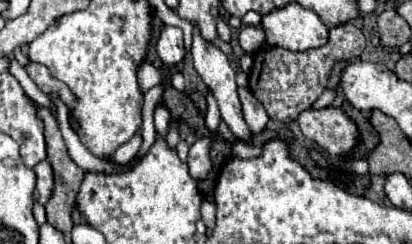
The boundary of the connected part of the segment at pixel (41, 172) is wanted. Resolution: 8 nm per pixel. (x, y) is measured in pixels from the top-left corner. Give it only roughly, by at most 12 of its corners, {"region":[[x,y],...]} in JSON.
{"region":[[47,160],[35,168],[33,200],[45,204],[53,192],[53,170]]}

